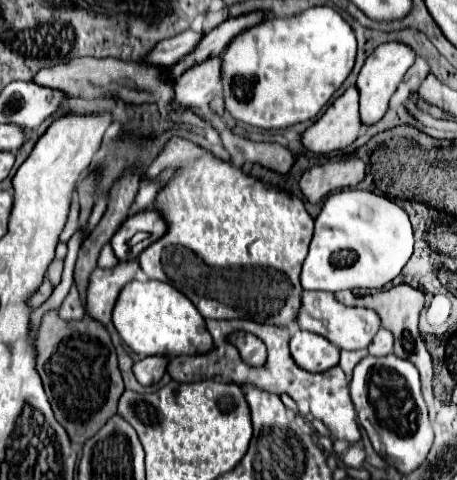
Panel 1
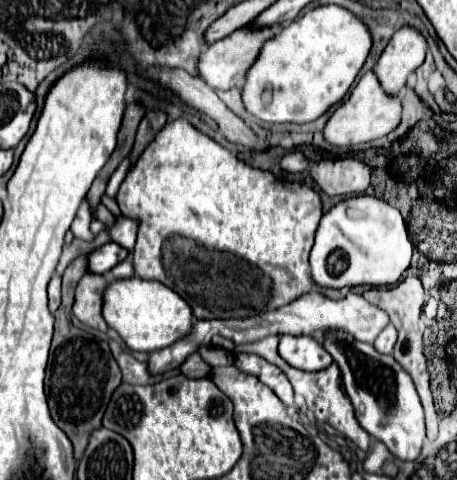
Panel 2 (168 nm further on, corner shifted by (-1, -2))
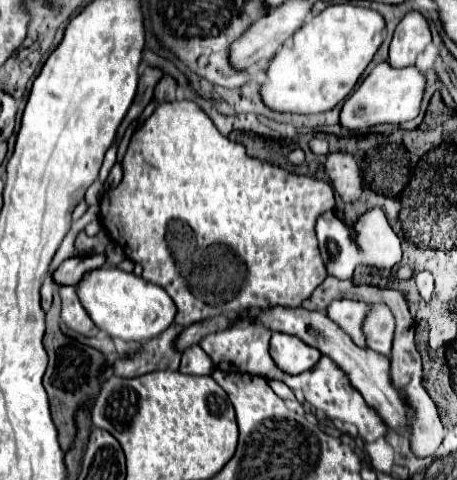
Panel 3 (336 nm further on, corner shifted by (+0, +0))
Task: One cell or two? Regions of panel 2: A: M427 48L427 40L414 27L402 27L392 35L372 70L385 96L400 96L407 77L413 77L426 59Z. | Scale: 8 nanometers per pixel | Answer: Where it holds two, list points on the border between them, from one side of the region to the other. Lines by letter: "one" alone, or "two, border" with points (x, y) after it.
A: one

